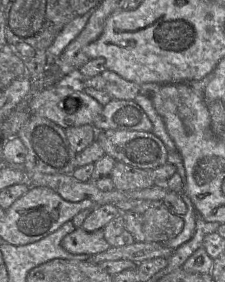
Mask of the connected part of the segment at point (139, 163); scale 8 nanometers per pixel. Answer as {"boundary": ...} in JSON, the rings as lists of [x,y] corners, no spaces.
{"boundary":[[[98,131],[97,141],[106,155],[135,168],[153,170],[167,163],[168,149],[147,131]]]}

